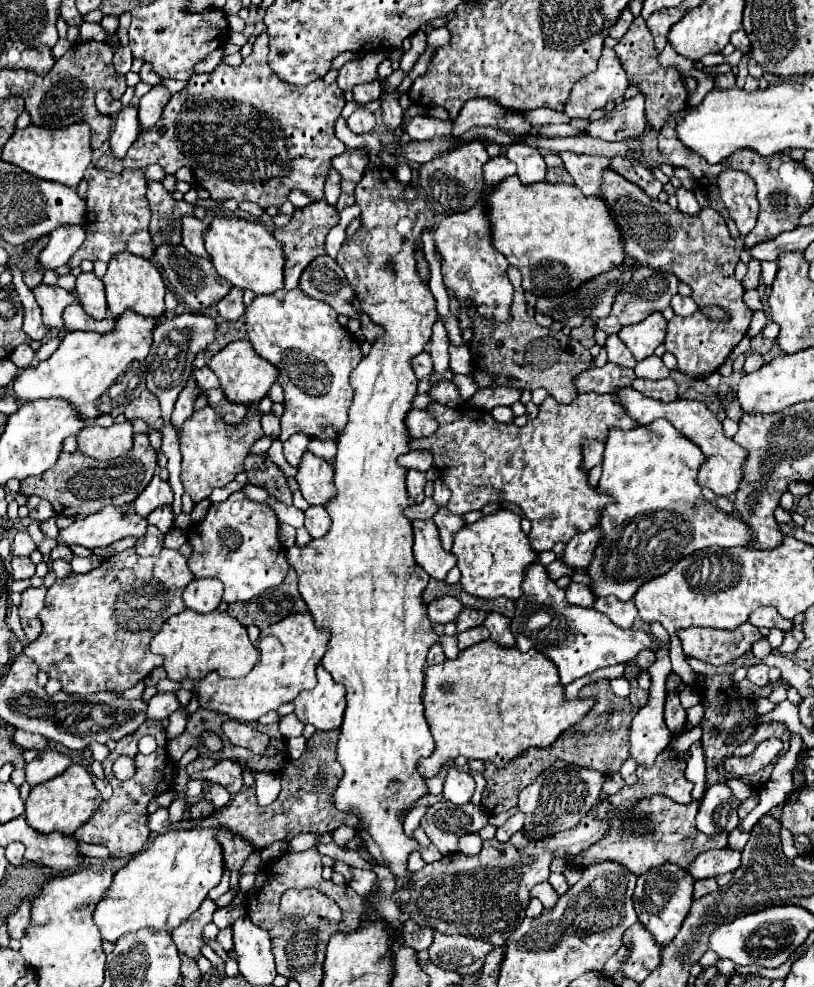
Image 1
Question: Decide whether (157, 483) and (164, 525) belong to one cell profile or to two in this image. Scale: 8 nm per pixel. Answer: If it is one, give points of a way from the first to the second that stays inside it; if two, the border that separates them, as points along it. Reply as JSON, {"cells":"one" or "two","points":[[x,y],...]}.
{"cells":"two","points":[[147,518],[147,516],[150,513],[153,513],[157,508],[162,508],[163,506],[172,504]]}

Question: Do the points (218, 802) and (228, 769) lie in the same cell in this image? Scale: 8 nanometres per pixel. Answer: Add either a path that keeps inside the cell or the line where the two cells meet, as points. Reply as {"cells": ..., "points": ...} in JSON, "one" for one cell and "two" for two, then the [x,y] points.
{"cells":"two","points":[[205,780],[211,781],[211,783],[217,783],[218,785],[222,785],[222,787],[225,787],[231,793],[232,797]]}

